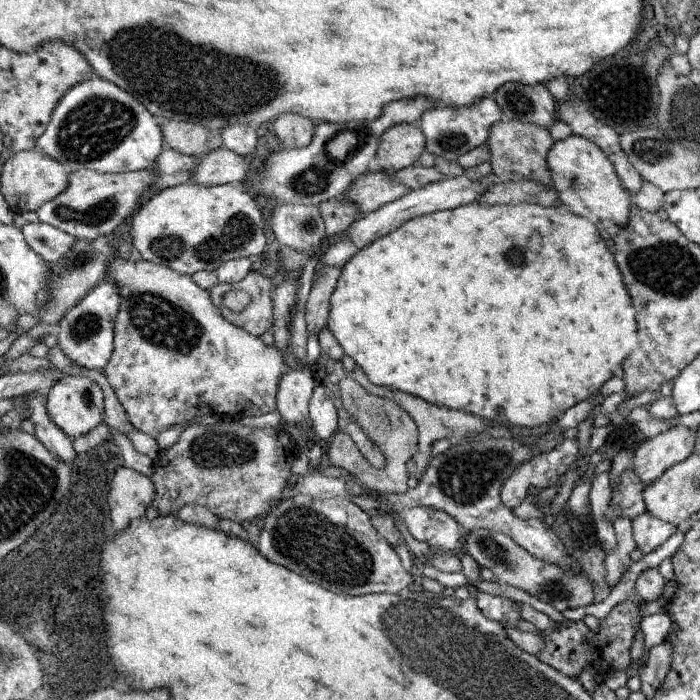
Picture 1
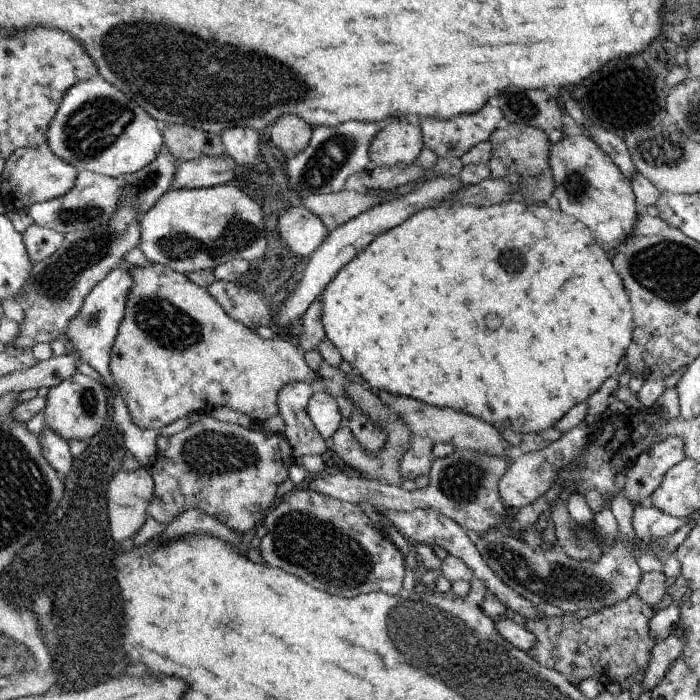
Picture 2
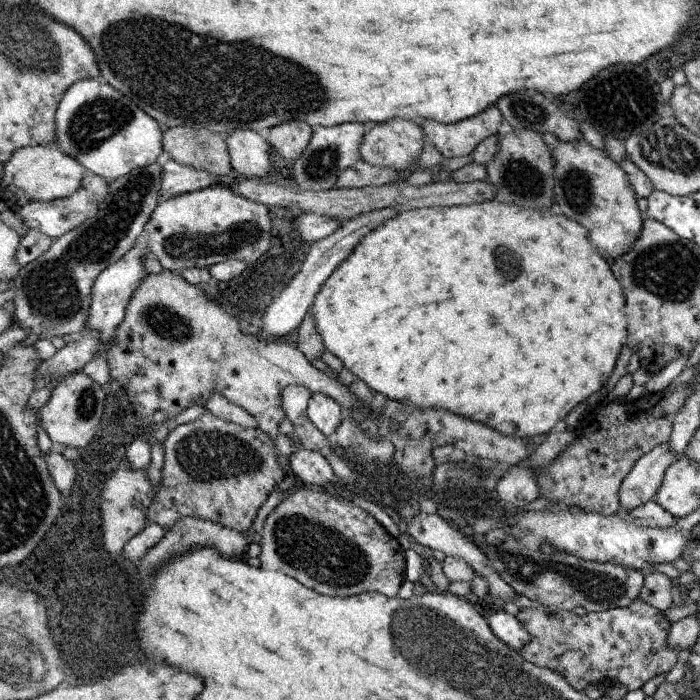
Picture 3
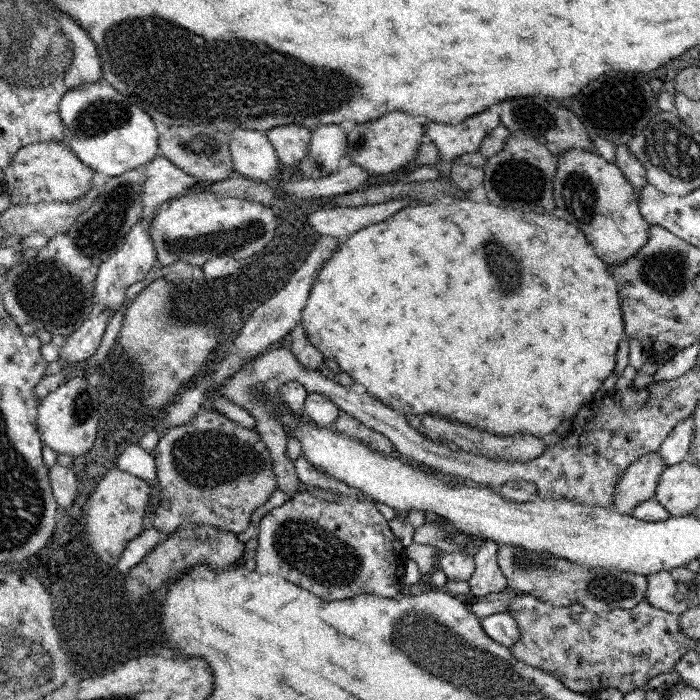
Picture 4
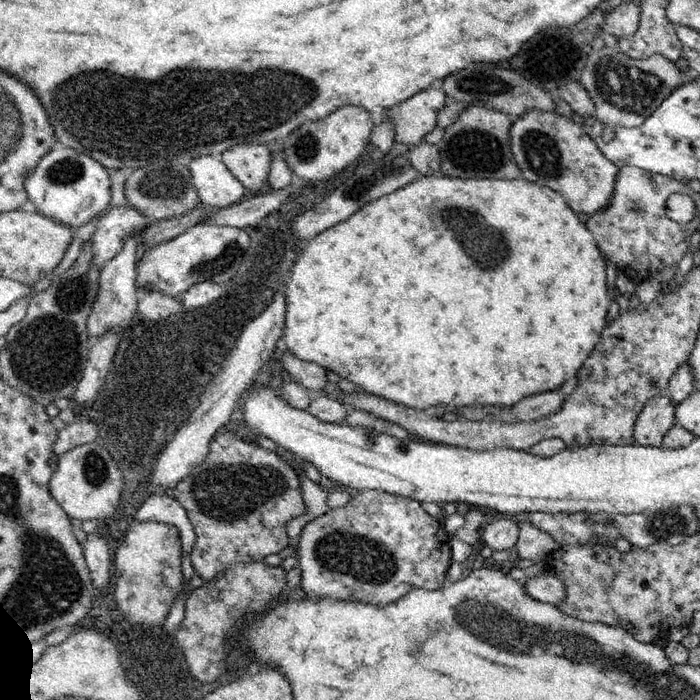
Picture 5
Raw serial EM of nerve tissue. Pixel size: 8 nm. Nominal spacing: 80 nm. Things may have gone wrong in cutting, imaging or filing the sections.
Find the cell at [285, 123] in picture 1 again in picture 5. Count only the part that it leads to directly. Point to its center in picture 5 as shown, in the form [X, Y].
[252, 163]

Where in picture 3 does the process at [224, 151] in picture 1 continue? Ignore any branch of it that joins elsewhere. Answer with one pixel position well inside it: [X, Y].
[176, 180]

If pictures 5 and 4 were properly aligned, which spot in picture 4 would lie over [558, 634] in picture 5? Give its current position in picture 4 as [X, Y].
[491, 673]

